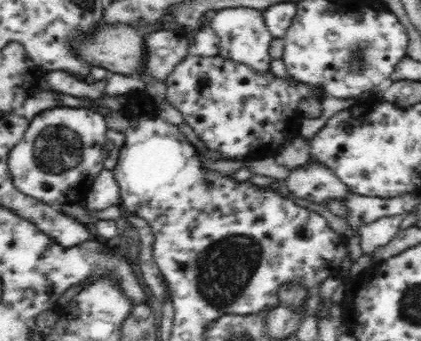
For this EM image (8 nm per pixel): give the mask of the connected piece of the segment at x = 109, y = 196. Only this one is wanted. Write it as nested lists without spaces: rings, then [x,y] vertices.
[[[104,169],[94,180],[84,199],[88,211],[102,211],[112,205],[121,206],[120,190],[114,175]]]

